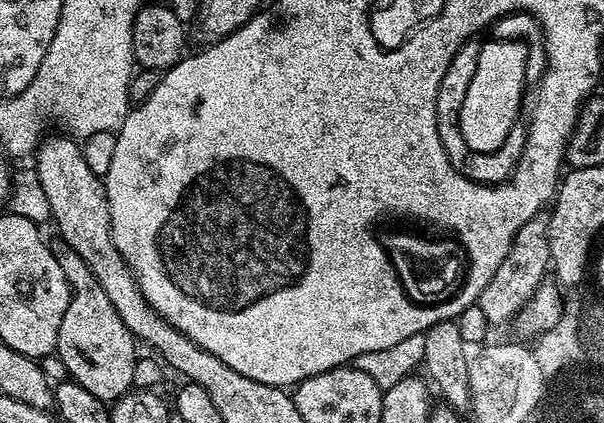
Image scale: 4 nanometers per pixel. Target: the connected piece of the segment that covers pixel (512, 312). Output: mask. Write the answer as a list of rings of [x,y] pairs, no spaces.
[[[538,216],[527,220],[527,224],[519,228],[503,264],[499,264],[499,272],[491,276],[487,288],[483,288],[476,300],[476,306],[483,308],[483,316],[487,316],[490,327],[497,328],[504,322],[512,323],[517,313],[527,304],[527,300],[531,300],[531,296],[541,287],[550,270],[549,224],[544,217]]]

